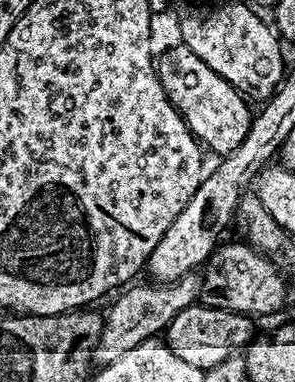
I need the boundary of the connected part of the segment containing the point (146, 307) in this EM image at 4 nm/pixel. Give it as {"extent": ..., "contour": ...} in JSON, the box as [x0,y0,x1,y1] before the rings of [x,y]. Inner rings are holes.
{"extent":[94,273,200,365],"contour":[[[192,273],[175,283],[160,283],[150,285],[151,287],[128,286],[122,292],[124,295],[112,305],[111,312],[103,319],[103,332],[99,338],[99,346],[95,349],[94,362],[106,365],[117,361],[121,353],[129,353],[129,349],[141,345],[146,339],[156,338],[160,333],[166,332],[173,317],[177,317],[177,313],[181,313],[199,299],[200,282],[200,276]]]}

